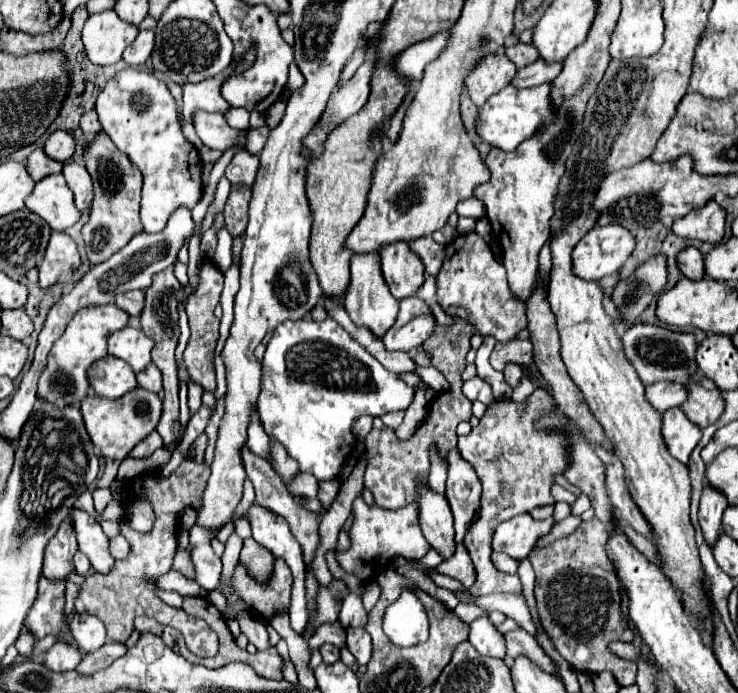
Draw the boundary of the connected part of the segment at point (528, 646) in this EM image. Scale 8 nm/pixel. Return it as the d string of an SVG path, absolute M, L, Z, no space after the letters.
M513 629L509 633L503 635L505 637L505 649L507 649L507 657L519 657L525 655L529 657L533 663L537 663L543 671L555 675L555 665L553 661L545 655L545 651L537 645L535 637L531 637L527 631L523 629Z

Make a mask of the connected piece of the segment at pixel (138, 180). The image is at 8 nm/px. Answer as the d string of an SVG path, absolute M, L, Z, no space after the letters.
M99 131L93 135L85 147L85 167L95 185L95 199L91 205L91 217L83 225L83 239L87 245L87 259L97 265L105 261L105 253L115 253L121 247L121 239L133 237L143 231L139 219L139 201L143 177L141 171L123 155L113 143L111 137Z

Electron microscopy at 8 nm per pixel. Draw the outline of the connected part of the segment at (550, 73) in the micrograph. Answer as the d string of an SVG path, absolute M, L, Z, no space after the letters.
M531 63L523 69L517 71L515 79L511 79L511 85L523 89L523 87L535 87L541 83L547 83L551 79L555 79L561 73L561 63Z

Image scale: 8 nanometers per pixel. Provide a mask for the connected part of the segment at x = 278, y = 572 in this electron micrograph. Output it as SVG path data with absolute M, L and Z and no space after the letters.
M283 559L275 561L273 577L265 585L255 583L249 575L245 575L245 569L241 569L241 565L235 567L233 575L235 575L233 581L235 581L235 589L237 589L239 597L245 601L245 605L253 607L267 621L271 621L273 615L289 609L293 577L291 577L291 571L287 569L287 565L283 563Z

